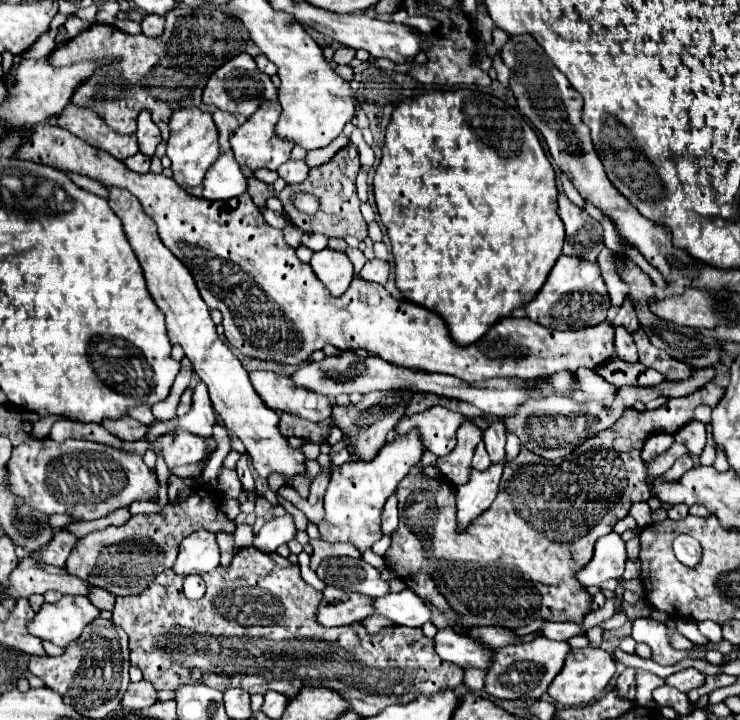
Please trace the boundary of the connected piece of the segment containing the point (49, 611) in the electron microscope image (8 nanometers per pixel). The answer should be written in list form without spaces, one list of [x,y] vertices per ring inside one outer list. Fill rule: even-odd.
[[[66,595],[56,603],[44,603],[28,627],[32,635],[66,647],[68,643],[76,641],[82,635],[84,627],[98,615],[100,609],[94,607],[90,599]]]

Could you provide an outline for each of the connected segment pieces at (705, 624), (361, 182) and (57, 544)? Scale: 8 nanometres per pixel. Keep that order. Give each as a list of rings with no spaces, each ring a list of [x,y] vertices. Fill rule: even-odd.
[[[700,621],[698,623],[698,629],[704,637],[708,637],[712,643],[718,643],[722,639],[722,629],[718,623],[712,623],[712,621]]]
[[[361,168],[358,172],[356,179],[356,190],[360,201],[367,202],[368,200],[368,184],[367,184],[368,174]]]
[[[60,529],[54,535],[54,539],[52,539],[52,543],[48,547],[44,547],[40,553],[32,553],[32,559],[40,561],[40,563],[46,563],[46,565],[54,565],[54,567],[64,569],[66,567],[66,559],[70,555],[72,547],[76,545],[76,541],[78,541],[76,535]]]

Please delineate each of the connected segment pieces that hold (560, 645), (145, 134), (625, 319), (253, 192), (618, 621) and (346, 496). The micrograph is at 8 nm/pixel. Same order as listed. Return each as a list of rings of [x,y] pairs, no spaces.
[[[536,637],[530,643],[518,643],[512,647],[496,647],[492,649],[492,667],[486,669],[484,691],[496,699],[538,701],[560,673],[568,651],[570,647],[566,641],[552,641],[546,637]]]
[[[142,111],[138,115],[138,131],[136,131],[136,137],[138,137],[138,145],[140,145],[140,151],[148,157],[154,155],[156,151],[156,145],[162,141],[160,139],[160,129],[156,127],[156,123],[152,121],[150,113],[148,111]]]
[[[624,299],[616,319],[614,319],[614,325],[624,325],[628,333],[634,333],[636,329],[640,329],[640,323],[638,323],[638,317],[636,317],[636,311],[634,311],[634,303],[632,299]]]
[[[248,177],[248,195],[252,197],[252,201],[256,203],[258,209],[266,209],[266,199],[270,197],[270,191],[268,191],[266,183],[262,183],[254,177]]]
[[[617,601],[614,615],[609,620],[599,624],[604,630],[619,628],[627,622],[627,616],[620,611],[620,604],[620,601]]]
[[[418,431],[412,435],[398,435],[394,441],[386,443],[382,451],[370,463],[348,461],[332,471],[328,491],[324,495],[326,517],[318,525],[324,541],[352,543],[358,551],[366,551],[382,535],[380,531],[380,513],[386,499],[396,491],[398,483],[408,475],[408,471],[420,463],[424,453],[424,443],[420,443]]]

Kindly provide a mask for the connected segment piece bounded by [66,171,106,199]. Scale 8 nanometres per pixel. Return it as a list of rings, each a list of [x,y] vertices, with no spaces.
[[[66,171],[66,175],[68,175],[78,187],[82,187],[82,189],[86,189],[86,191],[90,191],[90,193],[96,193],[96,195],[100,195],[100,197],[106,199],[106,189],[104,189],[102,183],[90,179],[90,177],[84,177],[84,175],[78,175],[78,173],[72,173],[72,171]]]

